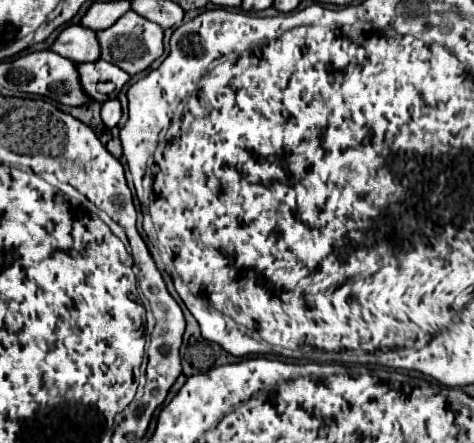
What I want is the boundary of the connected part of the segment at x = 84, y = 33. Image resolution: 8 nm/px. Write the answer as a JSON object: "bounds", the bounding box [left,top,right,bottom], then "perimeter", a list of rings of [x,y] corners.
{"bounds":[54,26,100,62],"perimeter":[[[68,26],[56,38],[54,52],[76,62],[96,62],[100,58],[100,42],[94,30],[84,26]]]}

